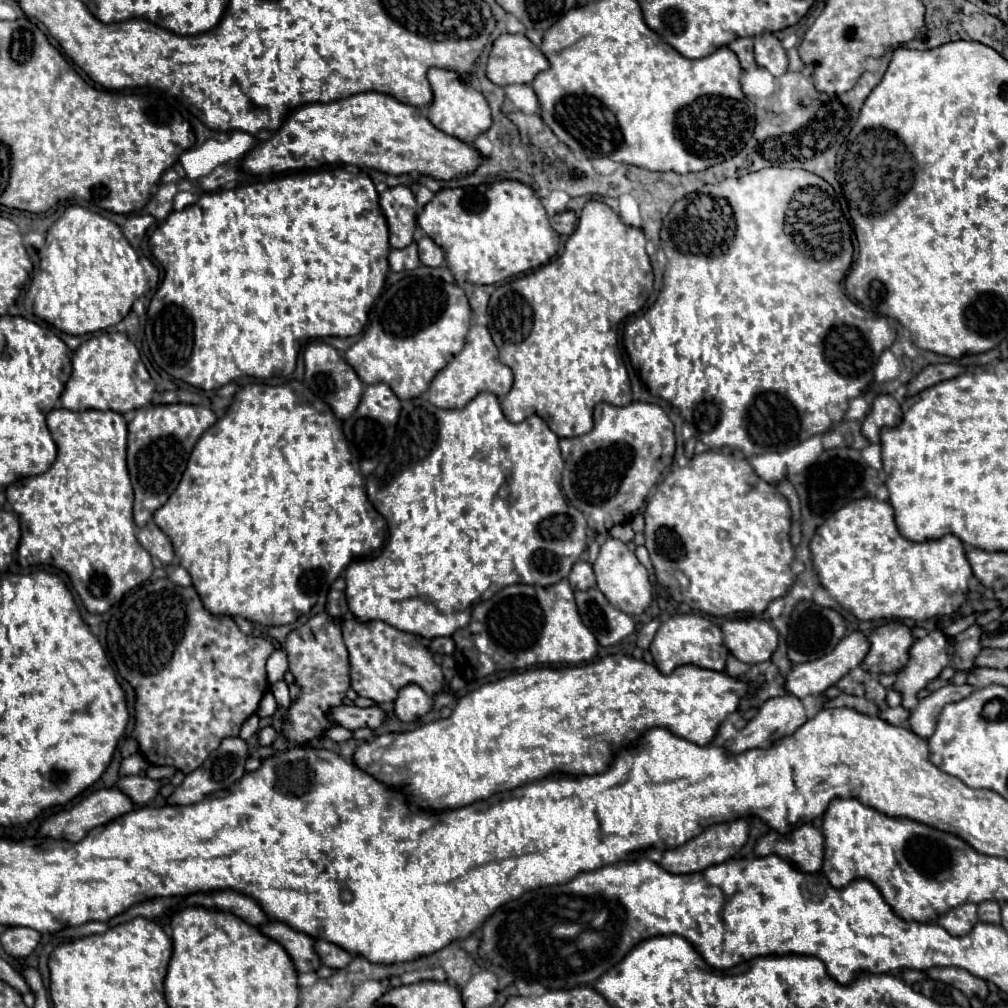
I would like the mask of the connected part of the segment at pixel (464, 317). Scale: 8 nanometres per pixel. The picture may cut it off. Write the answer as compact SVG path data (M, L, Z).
M407 274L383 290L369 312L369 326L345 352L345 360L363 384L391 384L399 400L415 398L423 394L433 376L461 352L469 326L471 308L459 286L433 276Z

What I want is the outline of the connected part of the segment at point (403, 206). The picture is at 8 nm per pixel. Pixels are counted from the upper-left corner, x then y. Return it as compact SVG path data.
M407 186L387 188L379 194L379 206L387 218L389 244L393 248L405 248L413 242L417 200Z

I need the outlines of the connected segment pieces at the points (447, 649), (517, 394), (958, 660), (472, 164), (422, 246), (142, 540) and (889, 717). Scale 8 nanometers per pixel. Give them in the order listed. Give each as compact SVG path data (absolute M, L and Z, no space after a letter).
M433 638L429 644L429 652L431 654L451 654L455 648L451 638Z
M601 200L583 206L575 232L567 238L565 252L549 264L507 282L491 294L489 332L499 350L499 358L513 370L513 388L501 400L501 410L511 422L523 422L531 414L541 416L559 438L581 436L593 428L593 406L599 402L627 406L631 384L619 354L619 322L643 308L653 290L653 272L645 252L645 234L633 228Z
M971 624L965 632L957 634L957 642L955 642L957 654L953 656L953 666L957 670L973 668L973 660L981 652L981 634L983 634L983 626L979 624Z
M361 92L337 102L317 102L295 110L271 138L259 142L243 158L243 170L267 176L341 162L385 174L419 172L435 180L451 180L473 174L483 164L483 154L471 144L439 132L421 108L397 102L387 94Z
M423 236L419 242L419 258L425 266L431 266L431 268L437 268L443 264L443 250L429 238L429 236Z
M149 522L145 528L141 528L137 532L137 540L153 558L159 558L163 566L169 566L173 562L173 546L155 522Z
M897 706L897 708L887 708L887 710L883 710L879 716L881 716L883 720L887 720L889 724L893 724L893 726L903 726L903 724L909 720L911 712L909 712L907 708L903 708L903 706Z

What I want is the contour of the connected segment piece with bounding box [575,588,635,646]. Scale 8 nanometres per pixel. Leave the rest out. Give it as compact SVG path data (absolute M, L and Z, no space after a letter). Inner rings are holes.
M597 588L575 592L575 600L583 624L601 646L613 646L635 630L635 620L619 608L611 606Z

